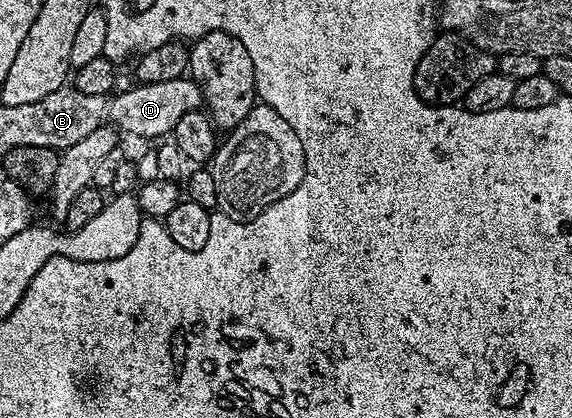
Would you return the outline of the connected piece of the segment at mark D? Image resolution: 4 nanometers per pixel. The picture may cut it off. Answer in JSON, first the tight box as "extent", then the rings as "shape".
{"extent":[107,78,204,136],"shape":[[[190,78],[173,82],[153,82],[152,84],[136,83],[135,88],[114,95],[108,106],[107,120],[120,133],[128,132],[131,136],[161,136],[174,133],[177,122],[185,118],[185,114],[198,112],[204,107],[203,90]]]}

